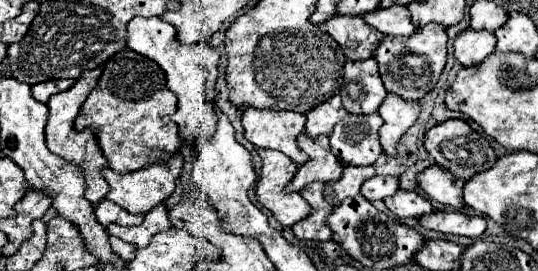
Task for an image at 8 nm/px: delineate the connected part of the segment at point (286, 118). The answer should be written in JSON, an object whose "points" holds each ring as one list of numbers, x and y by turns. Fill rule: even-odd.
{"points":[[249,107,243,113,243,127,247,141,257,149,277,149,297,165,307,161,307,155,297,147,297,137,305,129,305,115,291,111,279,113,279,109,261,111]]}

